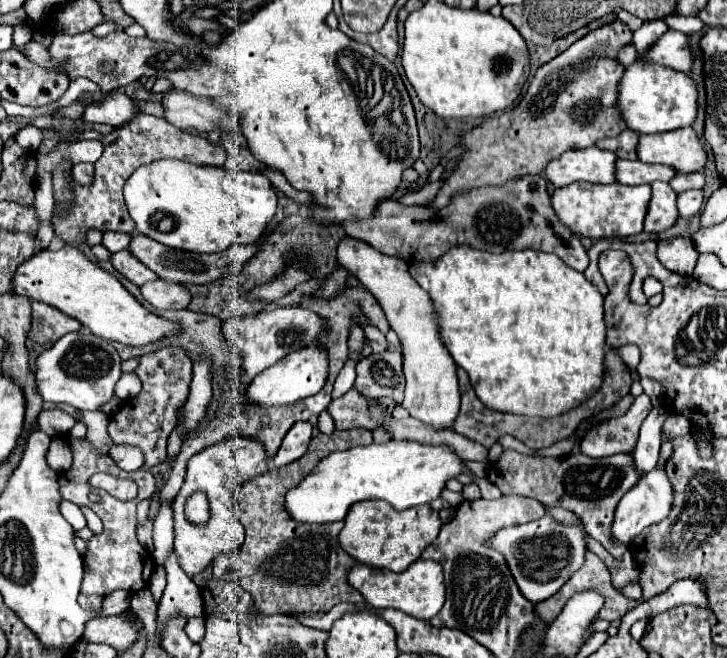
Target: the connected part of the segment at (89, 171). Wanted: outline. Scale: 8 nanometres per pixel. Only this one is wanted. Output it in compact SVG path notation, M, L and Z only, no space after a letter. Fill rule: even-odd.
M76 163L76 167L72 167L72 175L78 185L90 185L92 177L94 177L94 165L92 163Z

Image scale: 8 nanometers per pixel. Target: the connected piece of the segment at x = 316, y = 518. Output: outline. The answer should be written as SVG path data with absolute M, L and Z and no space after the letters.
M388 441L388 443L372 443L368 447L352 447L348 451L338 451L320 461L314 471L302 479L302 483L286 493L286 509L292 519L300 523L332 523L342 521L356 501L366 499L384 499L396 511L430 503L440 497L446 481L456 479L466 469L466 461L460 459L448 445L422 445L416 441Z

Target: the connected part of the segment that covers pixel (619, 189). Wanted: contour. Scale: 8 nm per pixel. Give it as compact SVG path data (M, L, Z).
M572 183L568 187L556 189L552 195L552 207L560 221L572 229L578 237L606 239L606 237L628 237L642 233L644 217L648 211L648 201L652 197L650 185L594 185L594 183Z

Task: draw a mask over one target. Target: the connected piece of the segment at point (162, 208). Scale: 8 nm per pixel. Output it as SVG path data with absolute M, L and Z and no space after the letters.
M160 159L140 165L124 185L124 199L128 213L136 223L136 233L192 253L218 253L236 243L256 243L276 211L276 191L264 173L200 167L176 159Z

